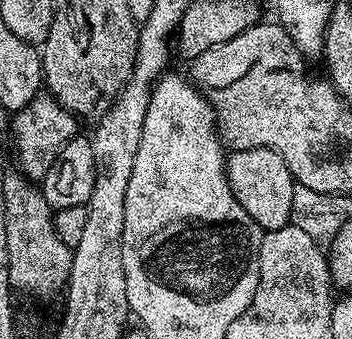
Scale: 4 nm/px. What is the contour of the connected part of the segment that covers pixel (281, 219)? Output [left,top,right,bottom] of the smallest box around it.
[226,147,297,231]

